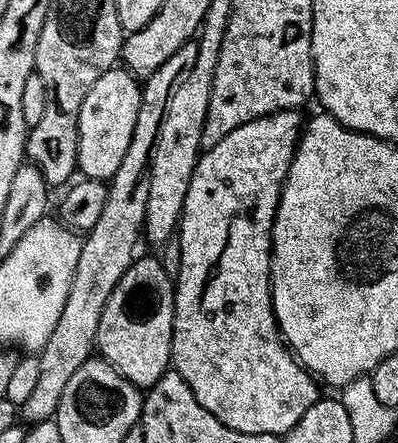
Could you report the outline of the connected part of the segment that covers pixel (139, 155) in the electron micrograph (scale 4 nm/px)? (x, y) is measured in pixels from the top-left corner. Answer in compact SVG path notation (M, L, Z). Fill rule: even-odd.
M196 42L184 43L155 73L151 73L148 79L144 80L141 88L141 104L139 105L139 117L135 117L135 133L131 133L131 145L127 145L127 157L119 164L119 169L115 169L112 179L108 180L107 201L103 204L103 214L99 216L99 221L81 240L81 252L79 261L75 265L75 277L71 277L71 289L67 289L67 301L61 303L59 322L51 329L51 337L42 345L39 352L39 378L35 385L35 390L31 392L31 397L27 397L25 403L20 404L19 415L26 424L44 423L52 420L57 414L59 397L63 397L64 387L67 381L71 381L75 369L83 365L94 354L97 334L99 333L99 317L107 305L107 297L119 285L123 273L133 264L137 247L137 239L142 238L145 225L145 210L147 209L147 189L149 188L149 159L153 156L153 146L159 133L159 125L163 121L163 113L167 109L169 95L173 91L173 86L179 82L181 76L195 65L195 53L197 52Z

